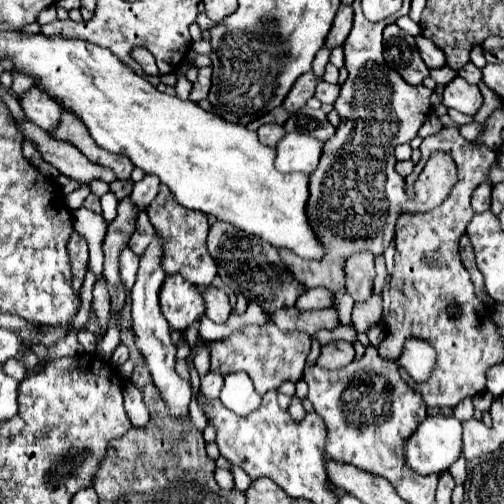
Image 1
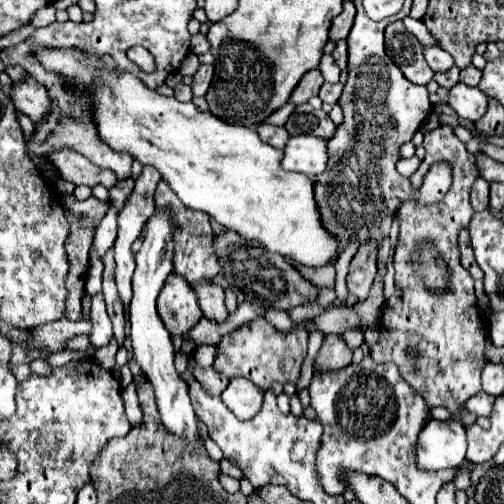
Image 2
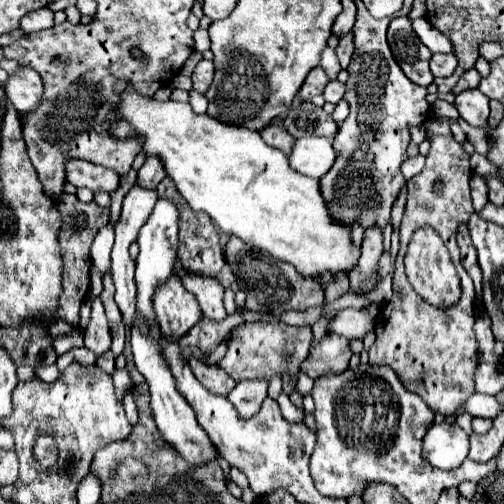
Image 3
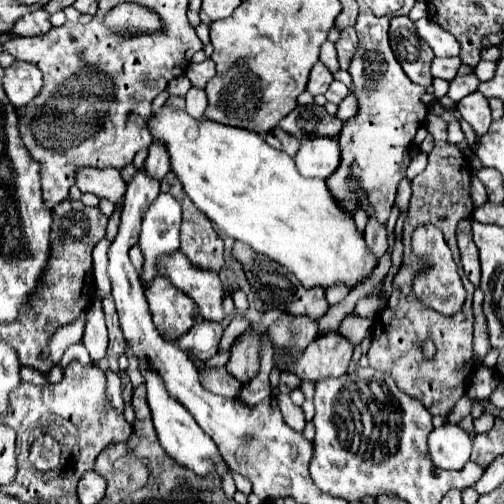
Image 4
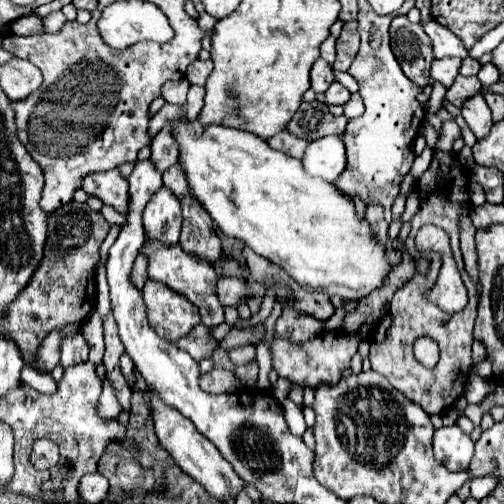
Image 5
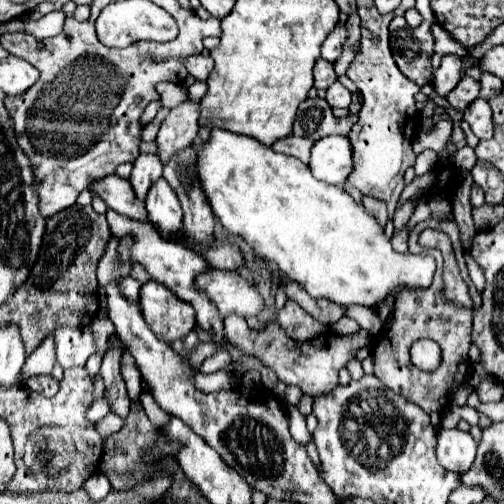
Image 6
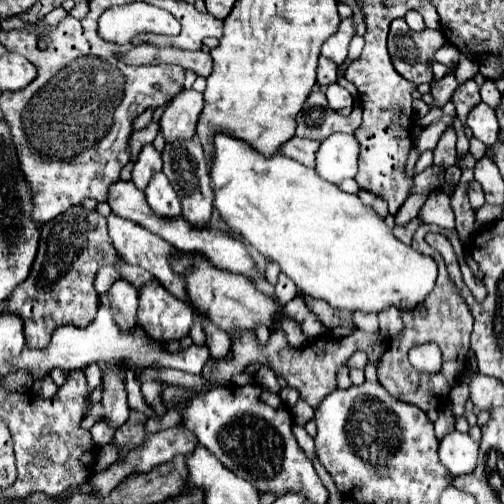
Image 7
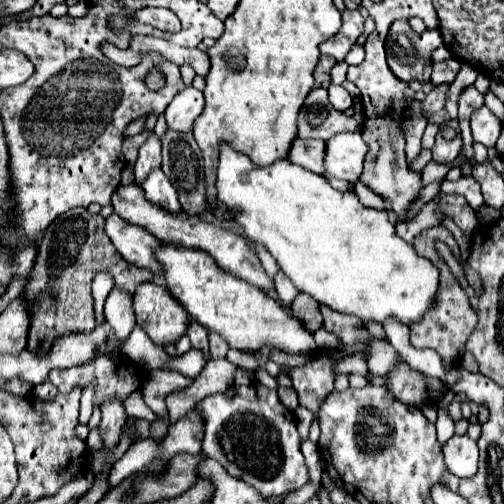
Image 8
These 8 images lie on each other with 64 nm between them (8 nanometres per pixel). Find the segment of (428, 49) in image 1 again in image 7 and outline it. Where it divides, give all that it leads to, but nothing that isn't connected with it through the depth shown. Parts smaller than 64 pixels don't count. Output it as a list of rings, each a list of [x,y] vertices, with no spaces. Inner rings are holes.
[[[444,44],[444,46],[434,54],[434,60],[450,66],[452,70],[456,70],[456,66],[458,66],[458,56],[460,56],[460,52],[456,52],[456,48],[452,48],[452,44]],[[450,72],[448,76],[444,76],[442,80],[432,82],[432,90],[430,90],[430,94],[432,94],[432,98],[434,98],[432,106],[442,108],[442,106],[450,100],[452,92],[456,90],[456,86],[458,86],[458,84],[456,84],[456,78],[454,78],[454,72]]]

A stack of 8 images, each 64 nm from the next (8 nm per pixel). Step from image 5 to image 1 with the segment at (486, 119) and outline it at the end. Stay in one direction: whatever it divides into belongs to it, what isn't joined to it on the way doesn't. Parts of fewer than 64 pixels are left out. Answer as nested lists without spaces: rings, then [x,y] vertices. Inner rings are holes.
[[[456,76],[446,88],[444,88],[444,96],[442,96],[442,104],[446,108],[454,108],[462,114],[470,114],[474,116],[480,106],[482,106],[482,94],[478,86],[472,86],[468,82],[464,82],[464,78]]]

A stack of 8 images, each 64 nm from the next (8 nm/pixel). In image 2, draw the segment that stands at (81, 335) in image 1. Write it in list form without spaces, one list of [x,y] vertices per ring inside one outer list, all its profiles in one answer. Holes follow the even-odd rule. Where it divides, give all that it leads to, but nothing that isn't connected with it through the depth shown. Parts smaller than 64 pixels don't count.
[[[74,336],[74,338],[64,342],[64,348],[68,348],[68,350],[88,350],[90,340],[88,340],[88,336]]]

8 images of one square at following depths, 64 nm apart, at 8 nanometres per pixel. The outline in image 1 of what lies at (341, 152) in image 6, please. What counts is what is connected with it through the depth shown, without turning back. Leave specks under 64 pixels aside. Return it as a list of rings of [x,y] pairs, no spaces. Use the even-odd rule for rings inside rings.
[[[286,134],[276,146],[276,168],[280,172],[312,174],[322,156],[322,142],[306,134]]]

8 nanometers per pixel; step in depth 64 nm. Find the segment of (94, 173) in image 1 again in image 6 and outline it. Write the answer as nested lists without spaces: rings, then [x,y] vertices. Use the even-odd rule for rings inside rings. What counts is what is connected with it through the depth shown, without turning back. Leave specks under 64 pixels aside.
[[[108,176],[108,180],[100,180],[96,184],[96,196],[100,196],[110,210],[128,216],[132,220],[148,222],[148,212],[144,208],[144,202],[136,198],[130,180],[124,180],[120,176]]]

